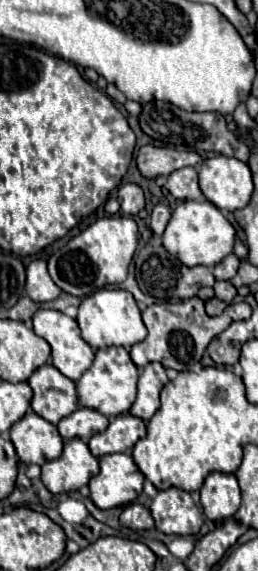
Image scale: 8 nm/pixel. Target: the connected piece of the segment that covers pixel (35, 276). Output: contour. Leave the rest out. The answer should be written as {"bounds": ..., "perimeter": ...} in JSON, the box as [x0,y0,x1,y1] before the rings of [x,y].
{"bounds":[26,259,62,303],"perimeter":[[[36,259],[26,267],[28,273],[28,281],[26,281],[26,293],[32,301],[36,303],[46,303],[46,301],[54,301],[62,291],[60,287],[56,287],[56,283],[52,283],[52,277],[48,275],[46,269],[46,261],[44,259]]]}

